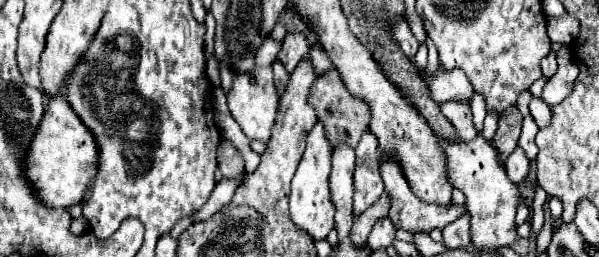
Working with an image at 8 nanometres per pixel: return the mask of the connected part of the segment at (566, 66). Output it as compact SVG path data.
M562 45L560 51L556 53L556 61L558 61L558 71L554 77L548 79L548 83L542 89L540 99L548 105L556 105L562 99L566 99L572 93L572 85L578 77L578 65L574 63L572 55L570 55L570 47Z

